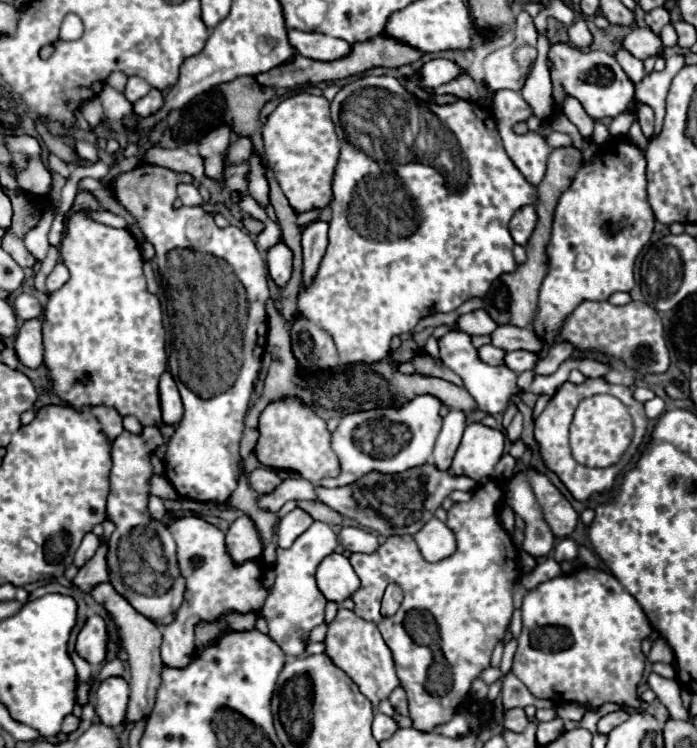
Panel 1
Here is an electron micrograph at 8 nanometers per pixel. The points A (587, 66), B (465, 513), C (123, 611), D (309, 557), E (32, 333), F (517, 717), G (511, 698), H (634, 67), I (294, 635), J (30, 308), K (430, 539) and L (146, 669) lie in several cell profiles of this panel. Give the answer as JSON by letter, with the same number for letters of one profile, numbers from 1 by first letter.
{"A":1,"B":2,"C":3,"D":4,"E":5,"F":6,"G":7,"H":8,"I":4,"J":9,"K":10,"L":3}

